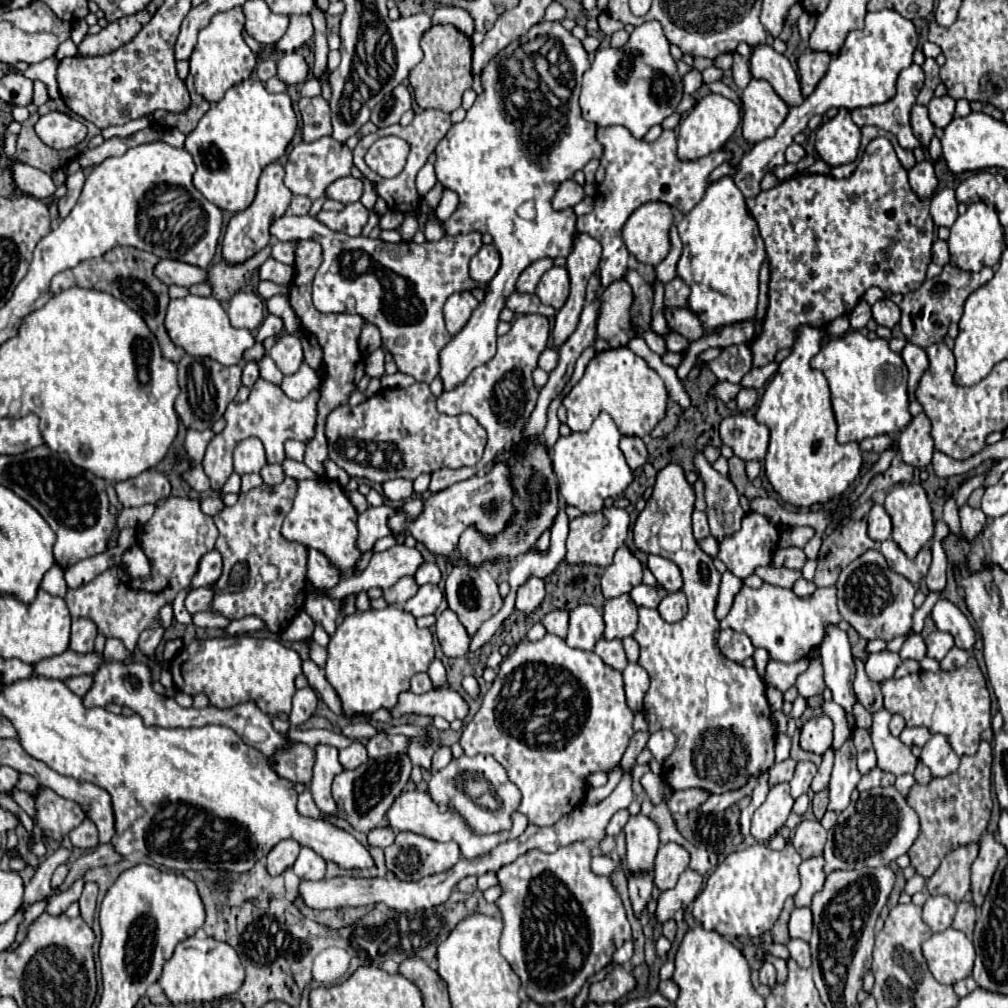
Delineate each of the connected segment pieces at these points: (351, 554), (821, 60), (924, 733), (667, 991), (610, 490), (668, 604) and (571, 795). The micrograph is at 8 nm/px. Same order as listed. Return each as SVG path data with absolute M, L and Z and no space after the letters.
M299 481L293 509L287 513L281 533L289 541L299 541L309 549L321 551L341 575L357 573L357 563L363 557L363 551L357 547L357 511L337 481Z
M807 49L805 53L801 53L797 65L799 65L799 75L801 75L801 89L803 95L807 97L819 83L819 79L827 73L831 55L825 51L813 51Z
M905 727L903 733L899 735L899 739L909 747L913 747L913 745L923 747L931 739L931 733L925 727Z
M673 979L661 981L661 983L659 983L659 993L673 1003L673 1001L677 999L677 995L679 995L679 987L677 987L677 983L675 983Z
M601 413L589 431L557 439L553 447L553 471L567 505L579 507L583 513L597 513L603 509L607 497L619 497L633 481L633 473L619 449L619 439L621 433L607 413Z
M675 591L669 593L661 603L659 603L659 613L667 623L675 623L681 621L687 613L687 599L683 595L683 591Z
M547 633L543 639L539 641L527 641L523 639L515 651L511 655L505 657L505 661L501 663L499 667L499 675L497 679L493 681L491 689L485 693L483 697L483 703L481 703L481 709L475 713L475 717L465 725L465 729L461 731L461 739L459 739L459 745L463 747L465 755L477 755L477 753L483 753L483 755L491 755L497 763L501 763L509 775L509 781L515 783L521 791L521 803L517 807L517 811L521 811L523 815L527 815L529 823L531 825L537 825L537 827L551 827L559 821L559 817L563 815L569 815L573 809L581 807L583 801L585 801L585 795L587 795L587 777L593 775L593 773L611 773L611 769L621 761L627 745L629 745L629 739L633 735L633 711L625 705L625 693L623 693L623 677L621 677L621 671L615 671L611 667L607 667L595 653L591 651L583 651L583 649L573 649L565 643L565 639L557 637L557 635L551 635Z

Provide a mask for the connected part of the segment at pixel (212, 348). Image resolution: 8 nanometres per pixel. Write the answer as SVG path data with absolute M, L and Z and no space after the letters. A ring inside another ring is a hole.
M187 295L185 299L173 299L167 309L165 327L175 345L183 347L189 355L211 357L221 365L239 365L243 363L243 353L255 345L255 337L249 329L235 329L229 323L229 317L221 303L215 297L197 297Z

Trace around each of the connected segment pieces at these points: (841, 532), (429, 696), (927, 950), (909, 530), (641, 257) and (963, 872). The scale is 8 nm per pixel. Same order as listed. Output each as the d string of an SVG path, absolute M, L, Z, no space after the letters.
M865 519L849 521L843 527L833 529L823 539L819 551L819 565L815 573L817 587L833 587L841 569L869 549L877 549L877 541L869 537Z
M439 687L439 689L431 689L423 695L415 695L411 691L403 693L399 697L399 707L395 707L393 713L389 711L377 711L371 719L375 721L389 721L393 717L405 717L405 715L441 715L447 721L453 719L465 719L469 713L469 705L467 701L453 689L449 687Z
M953 927L931 935L923 943L923 955L929 971L943 985L955 985L973 971L973 943L963 931L955 931Z
M919 483L897 485L887 493L885 509L893 521L893 541L913 559L933 539L933 515Z
M643 203L623 225L623 241L639 263L657 265L669 253L671 225L673 213L667 203Z
M971 843L967 847L957 847L939 865L939 871L927 881L929 895L947 895L951 901L961 903L969 891L969 869L977 859L979 845Z

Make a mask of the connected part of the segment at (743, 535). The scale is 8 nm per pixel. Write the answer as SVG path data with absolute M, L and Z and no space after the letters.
M747 513L741 521L741 529L735 531L733 535L727 535L721 543L719 543L719 553L717 557L727 565L727 569L737 575L739 579L747 579L749 575L755 573L757 567L761 565L769 565L773 559L773 553L777 551L779 545L779 527L775 523L771 523L765 515L761 513Z

